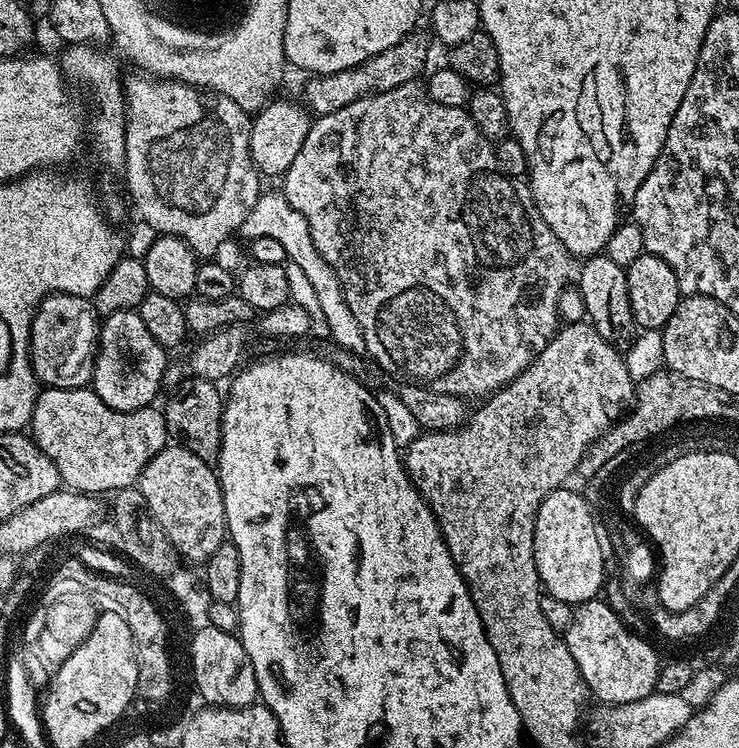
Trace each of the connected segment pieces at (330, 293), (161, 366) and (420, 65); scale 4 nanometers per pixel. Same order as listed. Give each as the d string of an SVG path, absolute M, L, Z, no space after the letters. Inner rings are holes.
M265 189L256 199L254 206L247 215L241 228L241 235L245 239L251 240L254 237L270 237L277 239L282 248L286 250L287 261L298 265L309 279L312 287L316 291L321 309L326 317L329 328L329 339L346 349L350 353L362 356L367 353L365 335L362 334L362 328L358 325L358 318L350 312L346 305L344 292L341 290L341 282L337 276L336 269L332 268L314 247L312 237L310 237L310 226L306 223L304 215L294 210L283 198L281 191Z
M118 311L103 317L98 328L96 361L92 367L93 392L119 412L133 412L149 407L160 392L169 353L154 339L142 323L139 311Z
M409 34L406 38L402 38L402 42L390 46L390 50L382 50L382 54L374 54L374 58L353 68L325 76L313 75L311 78L305 79L308 81L304 84L304 97L302 97L304 107L313 117L334 114L334 110L338 110L362 96L369 96L371 92L385 92L393 89L394 86L416 80L419 72L424 68L424 63L428 60L429 40L427 35L425 35L426 37L416 35Z

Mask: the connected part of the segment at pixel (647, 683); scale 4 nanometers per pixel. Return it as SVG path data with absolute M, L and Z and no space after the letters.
M590 598L575 605L570 626L562 635L574 662L578 662L578 670L589 693L595 699L597 696L601 705L638 702L656 691L661 657L656 657L655 650L644 641L641 633L626 627L607 599Z

